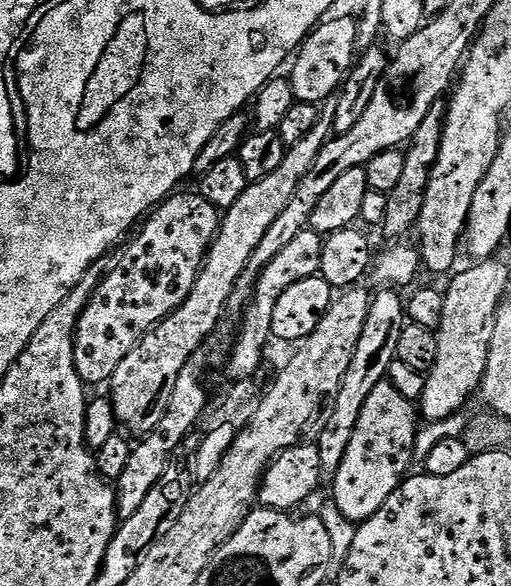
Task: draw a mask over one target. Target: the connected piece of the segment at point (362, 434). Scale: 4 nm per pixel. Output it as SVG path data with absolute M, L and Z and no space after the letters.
M386 378L370 390L366 406L362 406L362 418L358 418L358 430L350 438L339 471L334 474L336 482L330 487L330 496L338 510L353 522L363 522L375 516L380 507L404 483L413 467L412 451L418 431L418 412L413 401L402 394Z

